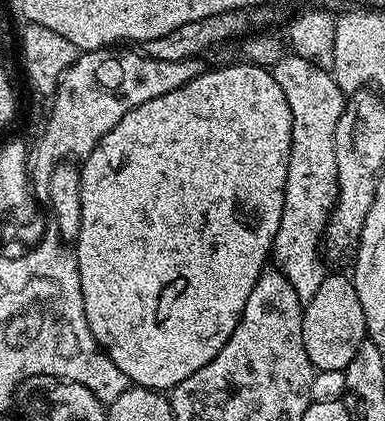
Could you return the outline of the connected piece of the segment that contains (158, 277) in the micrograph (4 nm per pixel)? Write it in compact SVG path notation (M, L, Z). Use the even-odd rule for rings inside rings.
M250 64L242 65L223 66L220 70L204 69L203 73L198 74L193 80L189 80L189 84L185 84L173 92L165 92L165 96L157 96L157 100L149 100L145 104L133 108L133 112L125 115L99 141L97 148L93 148L93 152L88 158L82 159L81 162L79 171L81 176L81 228L79 229L79 237L73 243L73 249L75 259L79 265L79 275L81 276L81 292L83 293L83 303L85 304L85 316L89 320L89 328L93 332L93 336L99 341L106 354L111 357L113 364L117 364L117 368L121 368L121 372L125 372L128 383L136 386L144 386L150 390L160 392L170 392L175 389L177 384L181 384L181 380L189 380L189 376L193 376L193 372L197 372L197 368L205 368L205 364L209 364L209 360L213 360L213 356L217 356L217 352L221 352L221 348L229 340L229 336L233 336L233 328L237 328L237 324L245 312L245 300L249 300L249 292L253 292L253 284L257 284L260 274L263 273L268 265L269 255L272 253L275 244L277 228L279 227L281 212L285 204L285 180L287 179L289 152L291 151L289 100L285 100L285 92L281 92L281 84L277 84L274 73L268 67Z

